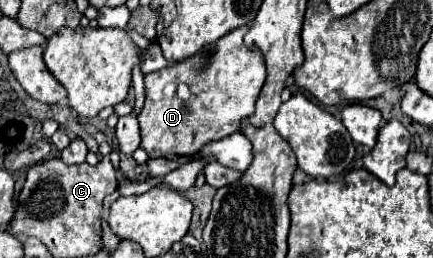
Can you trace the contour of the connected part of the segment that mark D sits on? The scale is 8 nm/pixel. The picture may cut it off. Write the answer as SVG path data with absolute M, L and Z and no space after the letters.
M250 25L238 27L220 37L210 49L144 77L144 109L138 115L142 143L150 159L164 155L196 155L208 141L222 139L240 129L242 119L254 113L260 89L266 79L264 59L250 51L242 37Z

